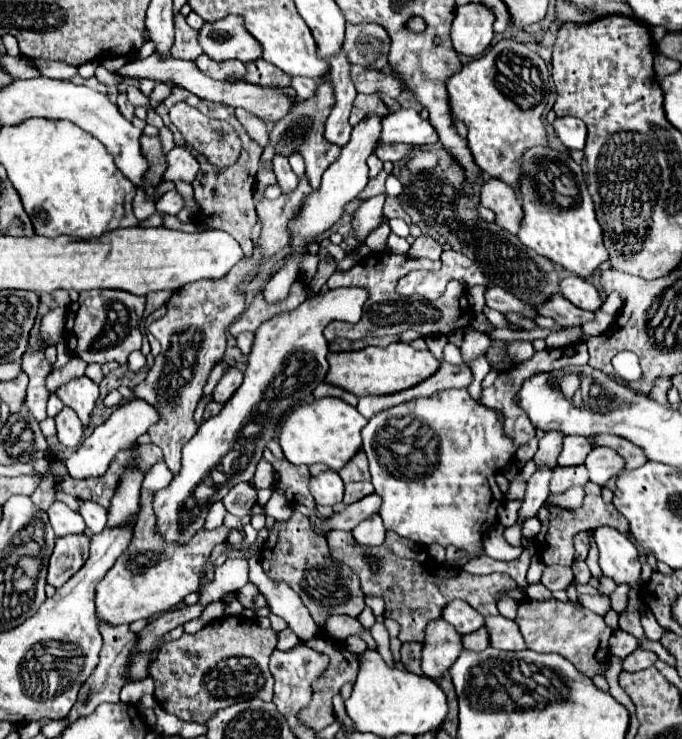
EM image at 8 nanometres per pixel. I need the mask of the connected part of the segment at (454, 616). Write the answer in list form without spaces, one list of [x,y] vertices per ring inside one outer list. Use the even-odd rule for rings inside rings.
[[[453,600],[449,606],[445,606],[443,610],[443,618],[445,622],[449,622],[461,636],[479,630],[485,622],[483,616],[477,614],[477,610],[473,610],[467,602],[463,600]]]

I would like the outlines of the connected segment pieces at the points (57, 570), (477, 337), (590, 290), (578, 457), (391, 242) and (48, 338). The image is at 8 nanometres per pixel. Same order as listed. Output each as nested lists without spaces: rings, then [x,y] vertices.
[[[85,534],[55,538],[55,550],[49,558],[47,584],[59,588],[73,574],[77,574],[77,570],[81,570],[83,562],[89,558],[89,542],[91,538]]]
[[[477,330],[467,332],[463,338],[463,344],[461,344],[461,352],[463,352],[465,362],[469,362],[477,356],[483,356],[487,352],[487,336]]]
[[[569,274],[565,280],[561,280],[559,288],[561,288],[561,294],[571,304],[575,304],[577,308],[583,308],[583,310],[589,310],[589,312],[597,312],[601,308],[601,304],[603,304],[597,288],[589,280],[583,280],[579,276]]]
[[[565,436],[563,452],[559,454],[557,464],[559,466],[579,466],[585,462],[589,450],[593,450],[593,444],[585,436]]]
[[[391,232],[389,238],[387,238],[387,246],[391,248],[393,254],[407,254],[407,252],[409,252],[409,244],[407,244],[407,240],[395,236],[393,232]]]
[[[63,308],[49,310],[41,318],[41,326],[39,326],[41,342],[45,346],[55,346],[57,342],[63,340],[63,328],[65,328],[65,310]]]

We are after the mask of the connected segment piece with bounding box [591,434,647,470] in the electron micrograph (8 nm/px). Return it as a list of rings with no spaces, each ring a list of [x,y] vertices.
[[[597,434],[591,438],[595,446],[605,446],[605,448],[611,448],[615,450],[619,456],[625,458],[627,462],[627,470],[635,470],[639,466],[643,466],[647,462],[643,450],[631,442],[627,442],[625,438],[621,436],[611,436],[611,434]]]

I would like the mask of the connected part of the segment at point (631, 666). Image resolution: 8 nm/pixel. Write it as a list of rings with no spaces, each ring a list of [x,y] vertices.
[[[637,648],[633,654],[629,654],[629,656],[623,660],[623,670],[625,670],[625,672],[639,672],[639,670],[645,670],[645,668],[653,666],[655,660],[657,660],[657,654],[655,654],[655,652]]]

